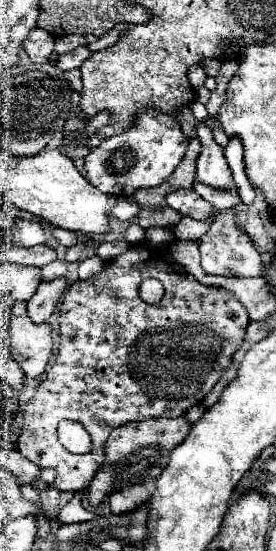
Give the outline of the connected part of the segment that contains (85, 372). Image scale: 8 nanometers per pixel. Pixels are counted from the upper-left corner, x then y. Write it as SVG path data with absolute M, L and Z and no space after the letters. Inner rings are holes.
M134 243L122 255L106 261L102 273L88 281L76 281L64 295L60 305L60 347L56 363L38 385L36 395L24 407L24 427L18 441L18 451L40 469L54 469L54 489L80 491L84 489L104 461L104 443L112 429L132 421L156 417L180 417L192 405L198 405L216 381L228 369L232 355L244 341L246 325L250 323L246 307L226 289L204 287L192 273L174 265L170 243ZM158 277L164 285L164 297L158 305L148 305L140 299L138 289L144 279ZM62 419L78 421L92 439L92 451L74 455L58 441L56 427Z

